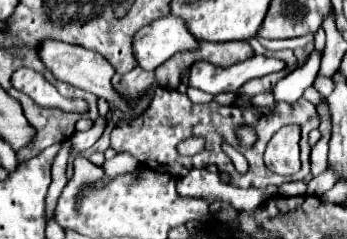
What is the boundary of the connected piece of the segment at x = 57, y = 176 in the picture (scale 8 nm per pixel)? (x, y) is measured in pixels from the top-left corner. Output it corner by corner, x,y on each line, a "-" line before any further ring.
66,140
60,148
60,154
56,156
54,160
54,166
52,166
52,184
50,184
50,190
48,190
48,196
46,196
46,222
52,220
54,216
54,210
56,210
56,202
60,198
60,192
62,188
66,186
68,178
66,178
66,164
68,164
68,156
72,152
72,144

